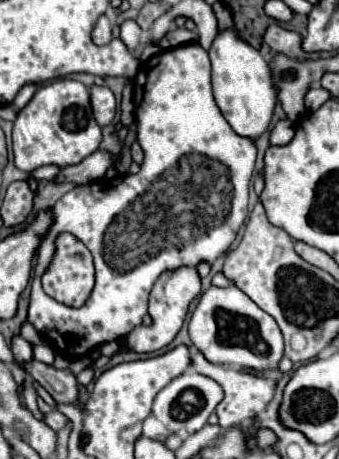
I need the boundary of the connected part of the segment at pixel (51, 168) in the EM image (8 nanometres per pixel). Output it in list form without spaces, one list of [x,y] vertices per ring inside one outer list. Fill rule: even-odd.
[[[49,164],[49,166],[41,166],[41,168],[37,168],[37,170],[33,170],[33,178],[35,180],[53,180],[55,176],[57,176],[57,172],[59,172],[59,168],[55,166],[55,164]]]

